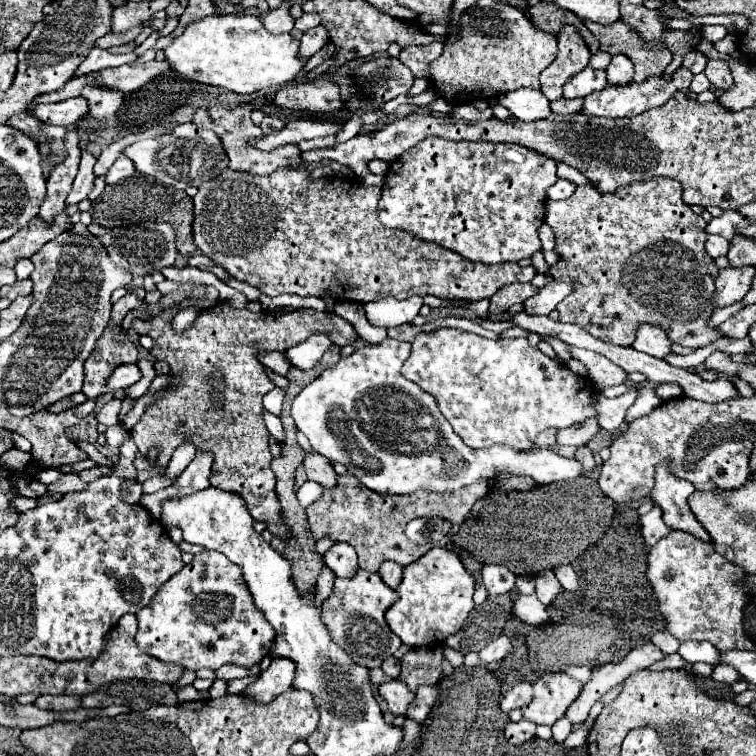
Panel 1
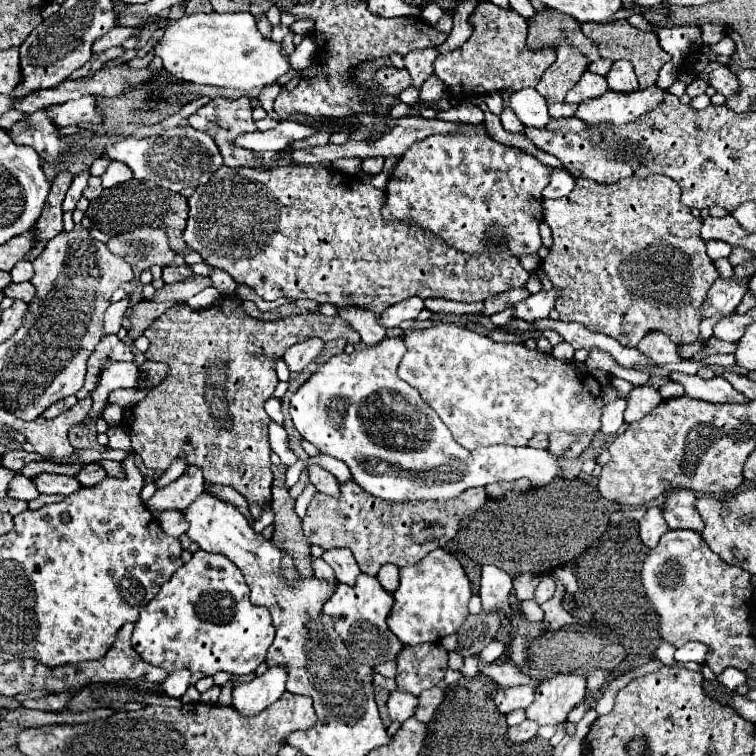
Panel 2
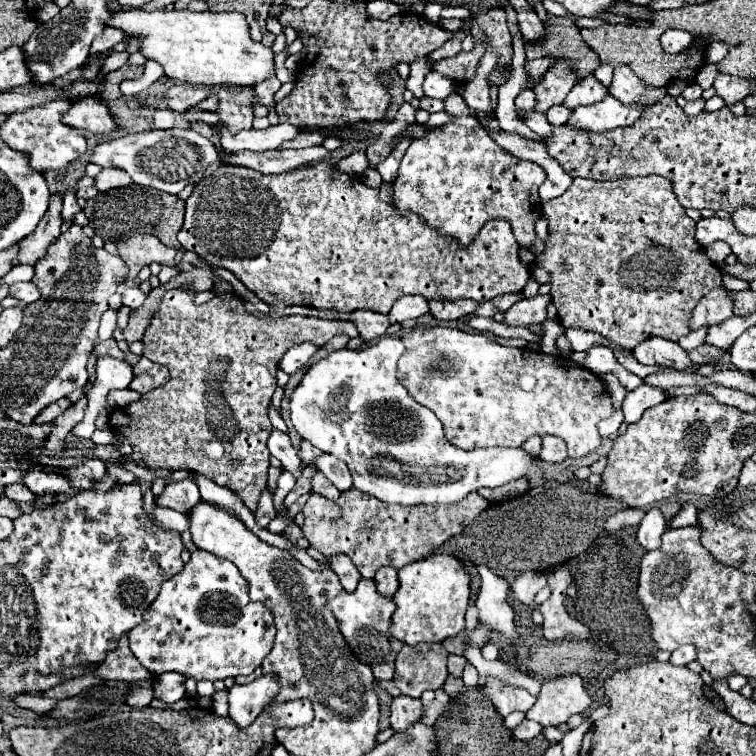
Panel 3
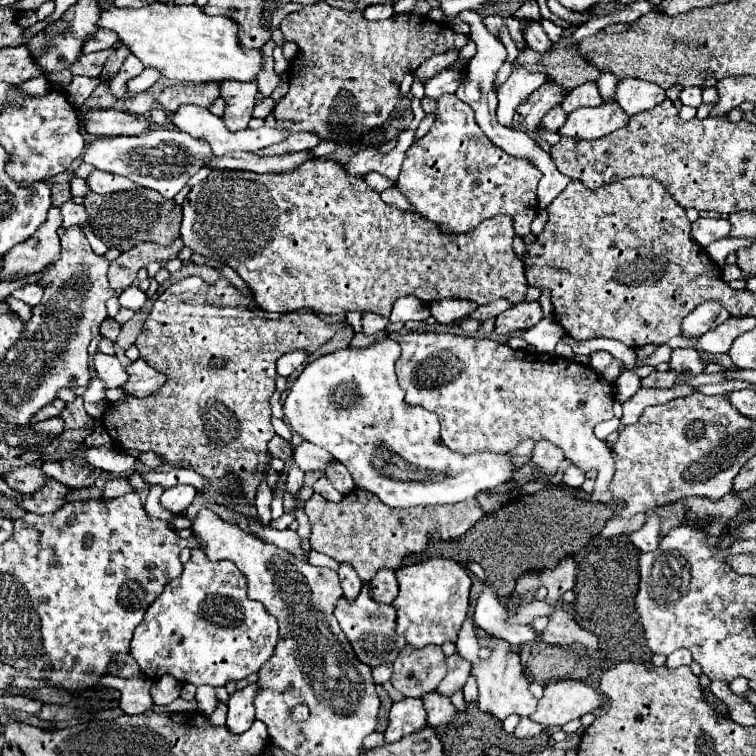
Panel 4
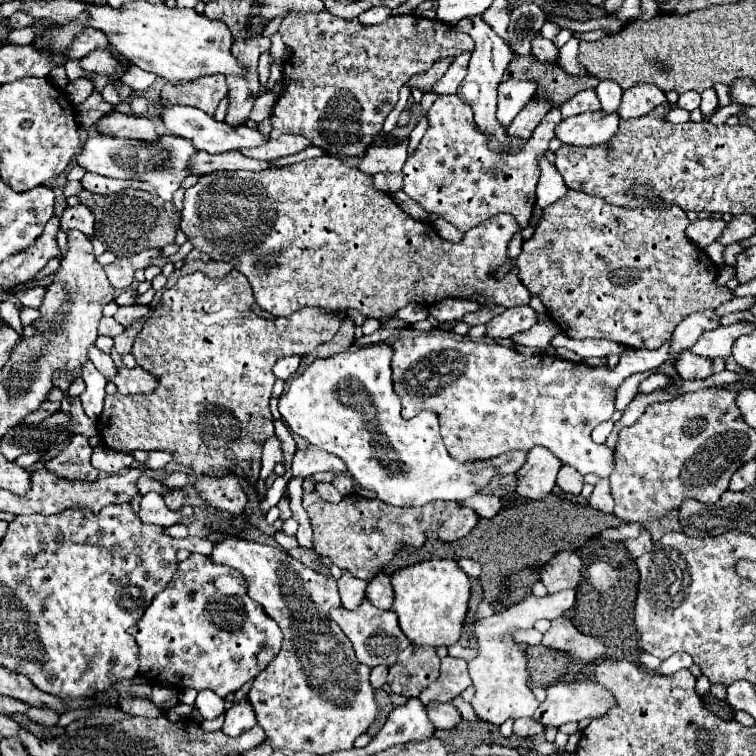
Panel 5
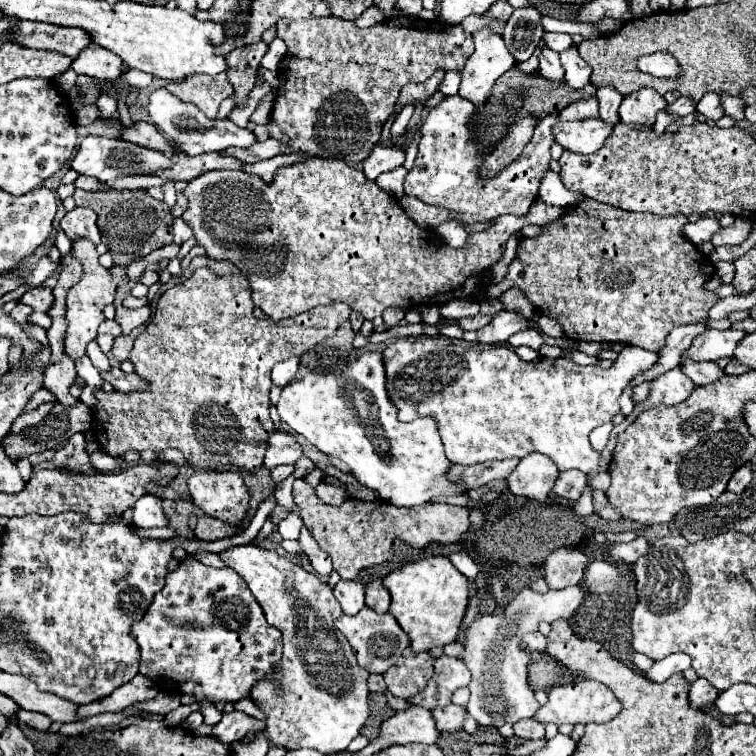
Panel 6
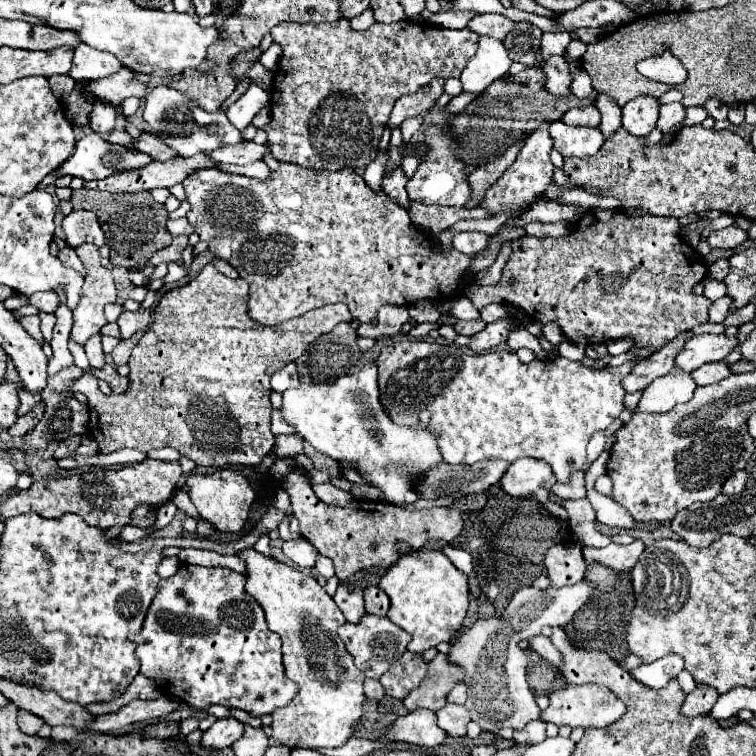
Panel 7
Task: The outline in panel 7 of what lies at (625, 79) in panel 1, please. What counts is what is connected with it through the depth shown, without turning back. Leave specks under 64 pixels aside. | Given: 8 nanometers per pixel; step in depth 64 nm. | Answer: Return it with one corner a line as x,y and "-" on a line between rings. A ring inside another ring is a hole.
638,96
622,106
622,128
634,136
648,136
656,126
658,112
658,98

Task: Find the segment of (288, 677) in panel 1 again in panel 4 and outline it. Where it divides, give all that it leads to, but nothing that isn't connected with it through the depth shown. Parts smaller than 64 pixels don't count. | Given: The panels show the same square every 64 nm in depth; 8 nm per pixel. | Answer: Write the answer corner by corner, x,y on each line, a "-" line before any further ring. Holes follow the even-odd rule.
248,684
242,690
236,690
230,698
228,698
228,720
226,726
240,734
244,730
248,730
254,722
254,698
260,694
260,684

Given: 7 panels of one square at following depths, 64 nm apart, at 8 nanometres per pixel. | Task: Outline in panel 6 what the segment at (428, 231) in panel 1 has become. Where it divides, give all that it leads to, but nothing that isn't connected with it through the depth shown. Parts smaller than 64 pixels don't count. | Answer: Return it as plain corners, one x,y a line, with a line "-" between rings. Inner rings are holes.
446,96
438,106
434,106
424,124
422,124
422,140
418,144
418,156
404,178
404,192
408,196
416,196
430,206
440,206
456,214
456,222
462,226
472,226
478,222
488,222
500,214
526,216
532,202
538,196
538,184
544,172
550,168
550,146
554,138
548,134
556,124
558,116
546,116
534,128
534,136
525,146
522,154
500,170
492,178
482,178
478,172
486,160
480,152
480,144
472,136
472,128
468,122
472,120
472,104
462,100
460,96

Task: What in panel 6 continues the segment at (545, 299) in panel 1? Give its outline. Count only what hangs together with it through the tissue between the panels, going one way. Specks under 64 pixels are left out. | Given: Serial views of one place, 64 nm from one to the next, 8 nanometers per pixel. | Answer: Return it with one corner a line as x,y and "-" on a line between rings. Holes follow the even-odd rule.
502,310
498,312
490,324
478,330
478,342
482,344
500,344
506,342
512,334
522,332
528,328
528,318
514,310

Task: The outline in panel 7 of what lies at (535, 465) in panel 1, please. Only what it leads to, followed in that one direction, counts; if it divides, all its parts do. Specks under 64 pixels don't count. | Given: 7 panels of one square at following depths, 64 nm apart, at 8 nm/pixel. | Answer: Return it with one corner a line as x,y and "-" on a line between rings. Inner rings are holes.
366,362
358,372
338,376
334,382
302,382
298,388
286,390
280,412
318,452
354,464
358,474
396,506
420,500
418,482
442,462
438,440
430,430
392,422
380,400
376,362

